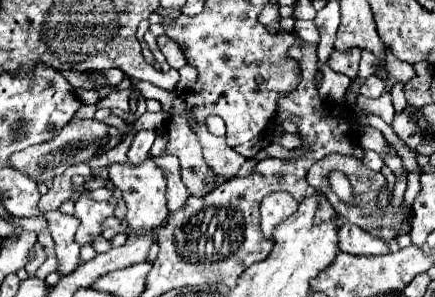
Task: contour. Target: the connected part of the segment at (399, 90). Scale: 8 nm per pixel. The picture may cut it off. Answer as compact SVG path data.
M396 83L392 87L392 103L396 111L402 111L406 107L406 97L404 97L404 83Z

